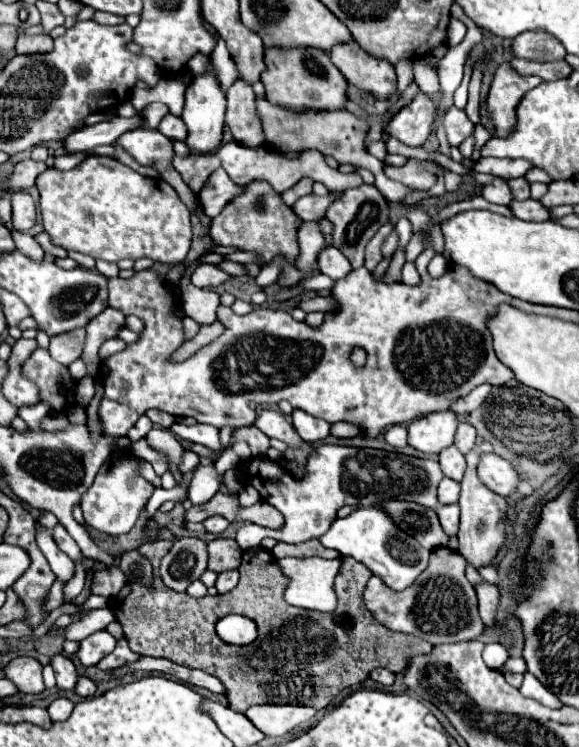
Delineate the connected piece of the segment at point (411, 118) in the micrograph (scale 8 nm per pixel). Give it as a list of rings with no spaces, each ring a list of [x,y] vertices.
[[[418,92],[414,100],[390,120],[386,132],[406,146],[422,146],[430,136],[434,112],[434,102],[424,92]]]

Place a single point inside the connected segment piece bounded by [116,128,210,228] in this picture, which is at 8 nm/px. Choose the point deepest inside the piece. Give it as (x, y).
(150, 148)

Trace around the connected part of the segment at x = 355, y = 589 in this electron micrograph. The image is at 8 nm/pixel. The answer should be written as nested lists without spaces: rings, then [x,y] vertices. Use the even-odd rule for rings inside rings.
[[[262,546],[244,552],[238,572],[240,572],[240,582],[232,592],[204,596],[204,598],[192,598],[188,594],[170,590],[156,574],[152,590],[140,584],[126,584],[122,588],[126,592],[120,598],[110,598],[108,606],[114,610],[116,620],[122,624],[124,638],[128,640],[134,652],[142,656],[168,658],[176,664],[214,674],[224,684],[228,704],[236,712],[246,712],[254,704],[296,704],[296,706],[312,706],[316,710],[322,710],[344,688],[364,682],[374,668],[388,668],[390,672],[402,672],[406,670],[408,662],[414,656],[432,652],[432,646],[428,642],[412,638],[412,634],[392,632],[374,620],[374,616],[370,614],[370,610],[364,606],[362,600],[362,590],[370,580],[372,572],[354,558],[348,556],[342,558],[342,566],[338,570],[336,588],[334,588],[338,594],[338,608],[328,614],[296,608],[284,602],[282,594],[288,580],[282,568],[278,566],[276,558],[272,556],[272,552],[268,552]],[[226,614],[242,614],[252,618],[258,626],[256,642],[248,646],[232,646],[222,642],[214,626]]]

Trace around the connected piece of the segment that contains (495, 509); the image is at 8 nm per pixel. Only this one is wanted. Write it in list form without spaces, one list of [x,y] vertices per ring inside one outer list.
[[[470,452],[466,456],[468,460],[468,468],[466,474],[462,478],[462,492],[460,492],[460,530],[458,530],[458,542],[460,548],[458,552],[476,568],[484,566],[484,564],[492,564],[496,552],[504,546],[506,534],[504,534],[504,514],[506,514],[506,500],[498,494],[494,494],[492,490],[484,488],[484,484],[478,480],[476,476],[476,462],[478,462],[478,452]]]

